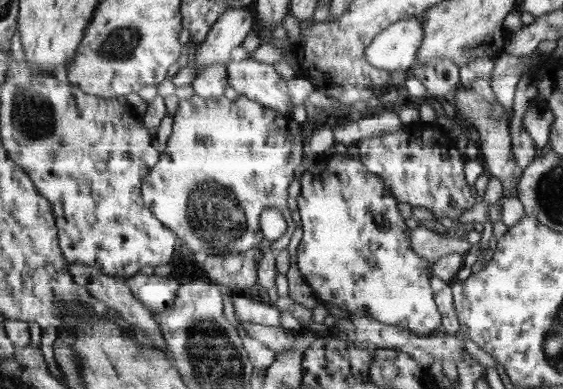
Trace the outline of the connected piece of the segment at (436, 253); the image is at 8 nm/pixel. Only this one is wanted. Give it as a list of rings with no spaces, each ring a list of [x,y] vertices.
[[[418,225],[416,229],[412,229],[408,241],[410,249],[424,261],[438,261],[448,253],[460,253],[462,257],[466,257],[470,249],[470,243],[466,243],[464,239],[442,237],[438,235],[438,229],[428,225]]]

